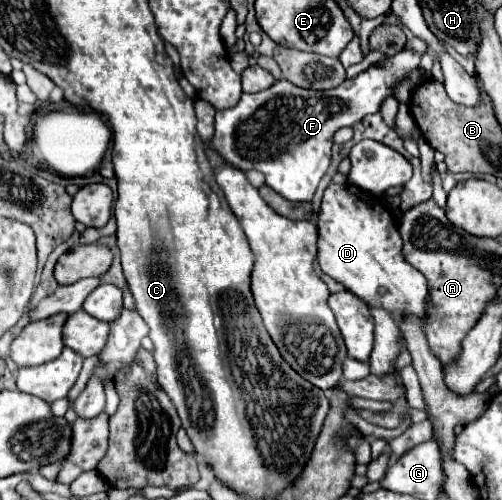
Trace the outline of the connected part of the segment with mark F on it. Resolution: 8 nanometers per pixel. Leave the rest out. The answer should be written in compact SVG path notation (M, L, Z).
M400 51L394 57L388 57L386 61L378 63L378 67L370 67L368 71L360 73L354 79L346 79L340 87L328 89L328 91L312 91L302 89L288 79L278 79L272 87L258 91L258 93L242 93L240 101L234 107L222 109L216 113L214 123L214 139L212 147L224 155L228 163L232 163L238 169L256 169L264 173L266 185L270 185L274 191L278 191L288 201L312 201L312 195L324 177L328 165L330 165L330 153L332 153L332 137L340 127L356 125L366 115L376 113L386 97L392 95L394 83L398 83L408 71L416 69L420 63L420 53L416 51Z

